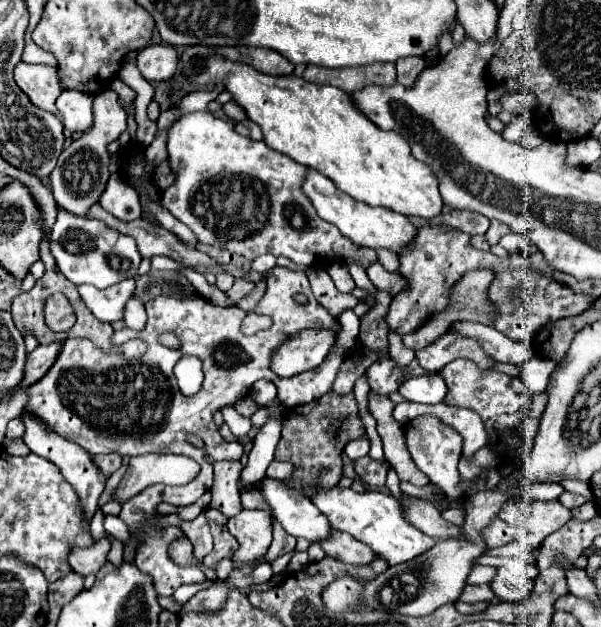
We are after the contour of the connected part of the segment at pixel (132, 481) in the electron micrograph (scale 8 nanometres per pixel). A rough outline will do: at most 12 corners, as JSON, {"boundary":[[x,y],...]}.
{"boundary":[[136,456],[112,500],[124,504],[154,482],[184,486],[194,460]]}

